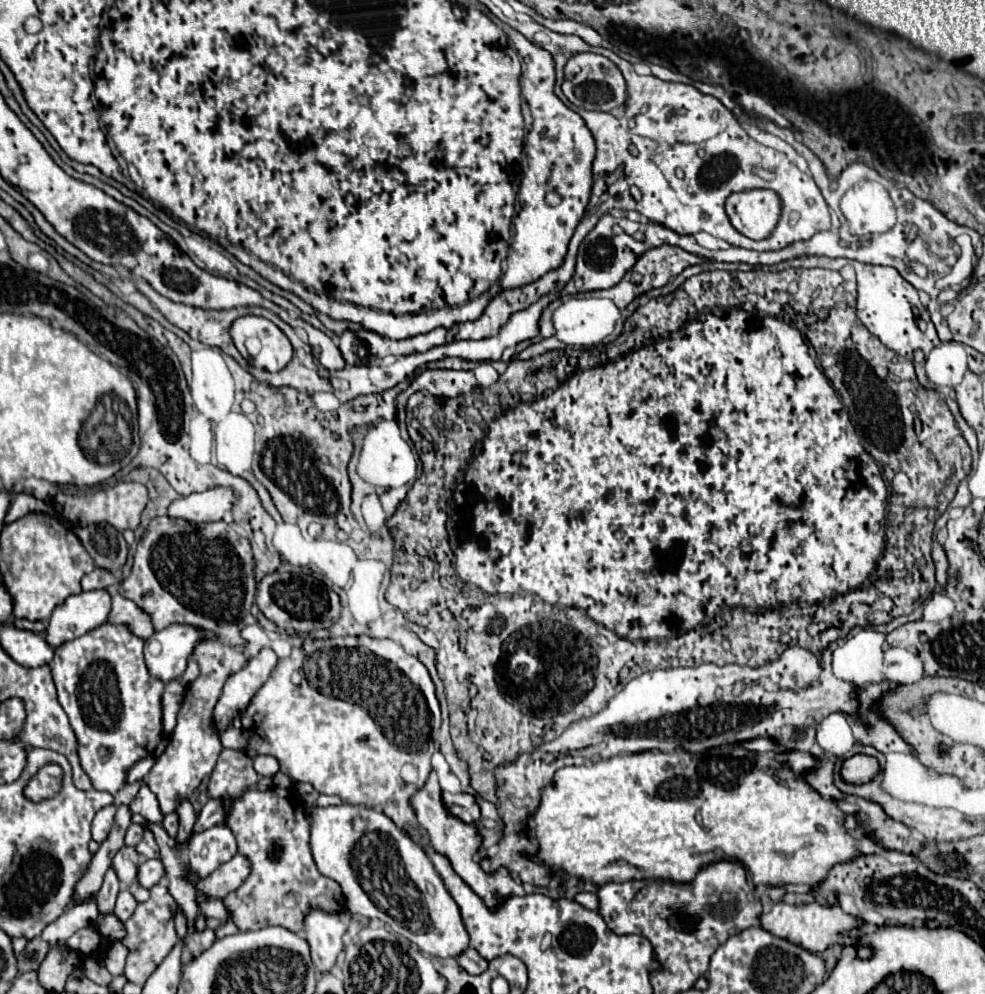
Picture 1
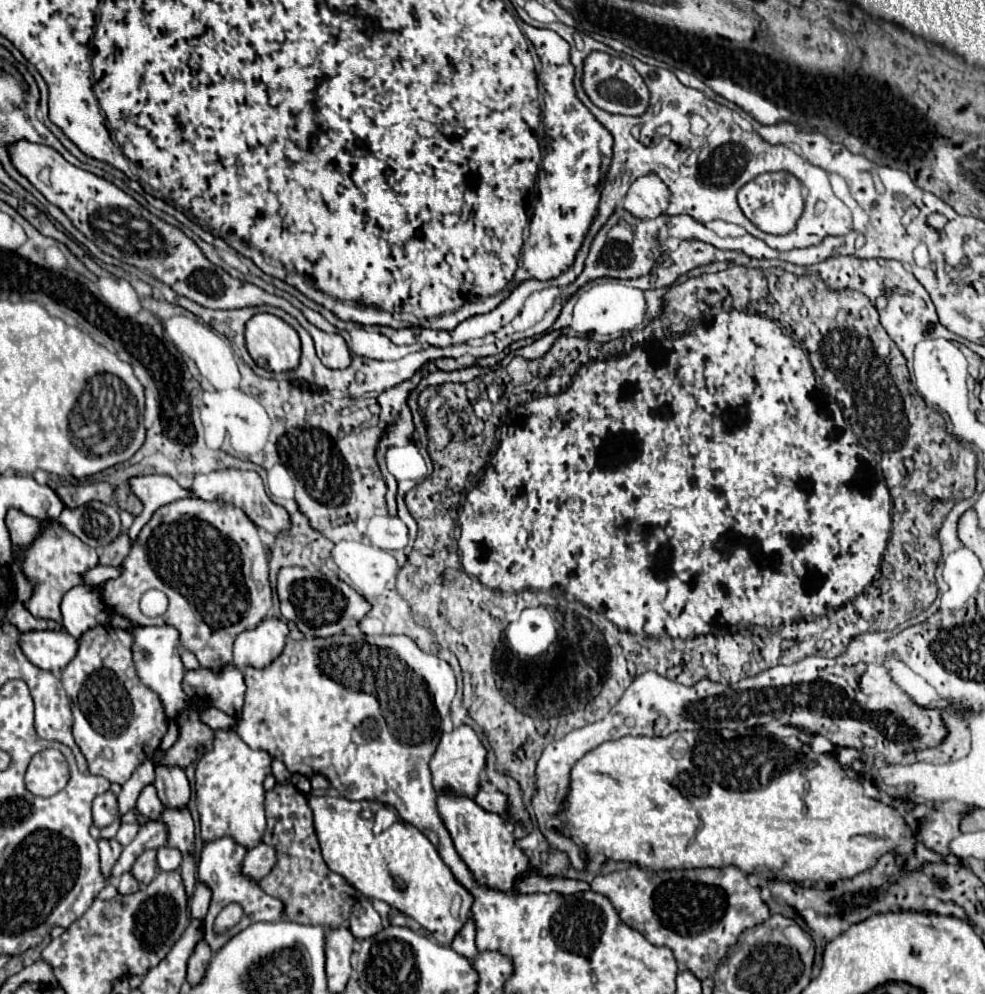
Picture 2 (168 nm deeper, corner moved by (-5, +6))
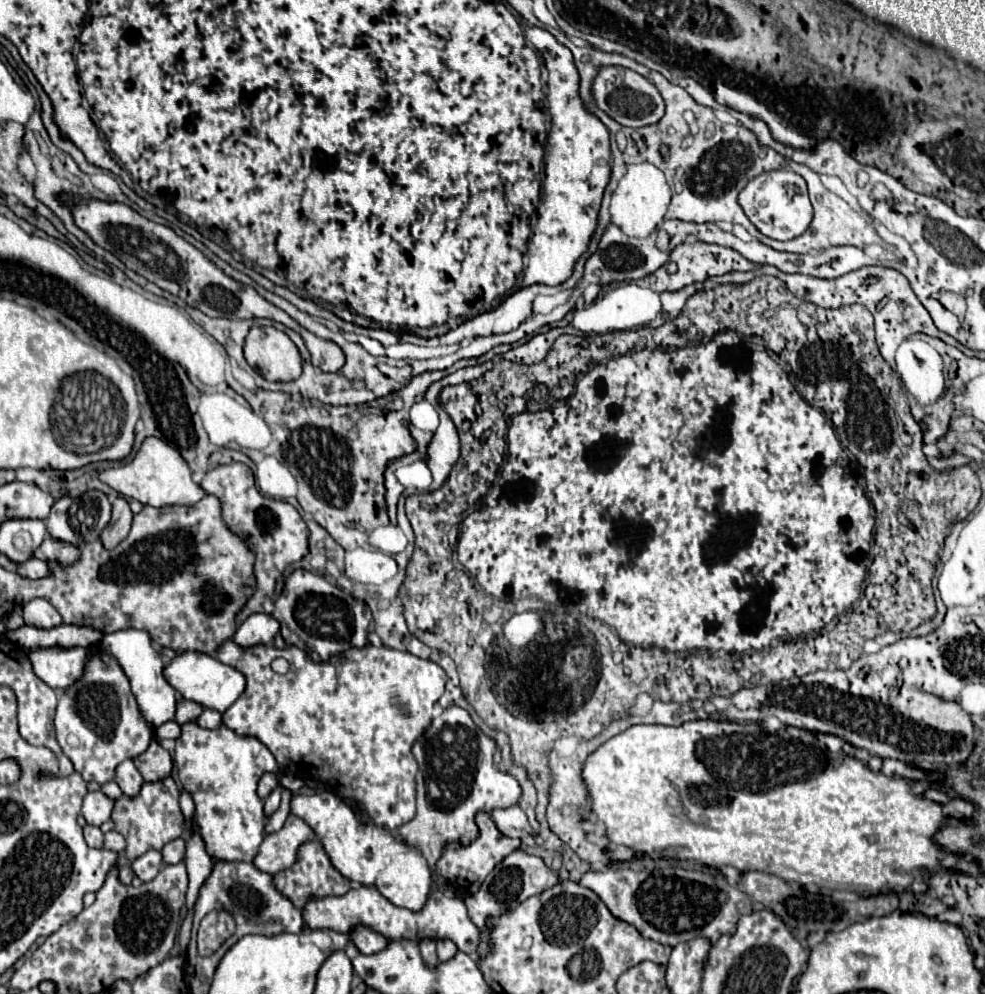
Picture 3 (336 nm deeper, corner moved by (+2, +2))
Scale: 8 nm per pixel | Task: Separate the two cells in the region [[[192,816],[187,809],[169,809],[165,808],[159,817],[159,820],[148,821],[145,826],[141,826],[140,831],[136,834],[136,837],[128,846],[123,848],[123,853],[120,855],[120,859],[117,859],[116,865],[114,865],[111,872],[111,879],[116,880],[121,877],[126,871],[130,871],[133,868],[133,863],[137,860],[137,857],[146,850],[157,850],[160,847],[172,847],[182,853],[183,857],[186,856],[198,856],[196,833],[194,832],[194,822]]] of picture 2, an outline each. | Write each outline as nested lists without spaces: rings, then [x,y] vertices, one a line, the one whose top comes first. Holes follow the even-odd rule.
[[[165,808],[159,817],[168,830],[167,847],[176,848],[183,857],[198,856],[194,822],[187,809]]]
[[[161,820],[148,821],[145,826],[141,826],[140,831],[128,846],[123,848],[120,859],[117,859],[111,872],[111,879],[116,880],[126,871],[133,868],[133,863],[137,857],[146,850],[157,850],[167,846],[168,830]]]

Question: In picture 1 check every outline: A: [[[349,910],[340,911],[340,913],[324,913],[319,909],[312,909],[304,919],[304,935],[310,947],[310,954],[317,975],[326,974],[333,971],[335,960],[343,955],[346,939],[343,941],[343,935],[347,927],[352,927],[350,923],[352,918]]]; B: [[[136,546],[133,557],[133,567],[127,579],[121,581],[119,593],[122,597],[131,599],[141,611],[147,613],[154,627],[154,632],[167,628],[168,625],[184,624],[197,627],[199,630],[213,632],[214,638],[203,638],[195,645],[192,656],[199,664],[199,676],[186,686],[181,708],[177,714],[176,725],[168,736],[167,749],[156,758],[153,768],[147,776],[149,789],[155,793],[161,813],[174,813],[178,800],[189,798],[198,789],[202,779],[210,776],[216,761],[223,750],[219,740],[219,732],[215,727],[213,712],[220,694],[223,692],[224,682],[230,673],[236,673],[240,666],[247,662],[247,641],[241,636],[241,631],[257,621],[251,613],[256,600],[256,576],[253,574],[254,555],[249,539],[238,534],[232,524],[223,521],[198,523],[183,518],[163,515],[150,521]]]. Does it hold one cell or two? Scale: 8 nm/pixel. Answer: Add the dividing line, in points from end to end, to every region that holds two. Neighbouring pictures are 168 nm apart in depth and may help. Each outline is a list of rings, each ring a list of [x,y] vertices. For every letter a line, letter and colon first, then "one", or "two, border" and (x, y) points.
A: one
B: one

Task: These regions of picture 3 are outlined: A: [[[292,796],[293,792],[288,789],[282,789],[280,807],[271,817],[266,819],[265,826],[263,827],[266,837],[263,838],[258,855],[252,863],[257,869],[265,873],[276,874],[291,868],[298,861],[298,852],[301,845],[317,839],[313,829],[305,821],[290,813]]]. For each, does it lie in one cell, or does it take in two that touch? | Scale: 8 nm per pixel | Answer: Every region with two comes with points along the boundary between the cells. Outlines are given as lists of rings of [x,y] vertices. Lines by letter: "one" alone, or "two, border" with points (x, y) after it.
A: two, border (291, 814), (279, 830), (266, 835)

